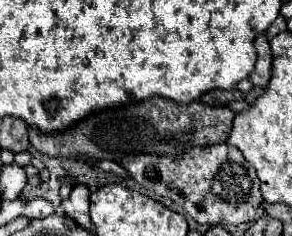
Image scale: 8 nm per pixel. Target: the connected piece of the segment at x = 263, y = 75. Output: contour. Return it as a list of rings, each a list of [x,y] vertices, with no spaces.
[[[259,34],[255,38],[255,50],[257,50],[257,64],[249,80],[253,82],[255,88],[265,88],[271,78],[271,48],[265,34]]]

